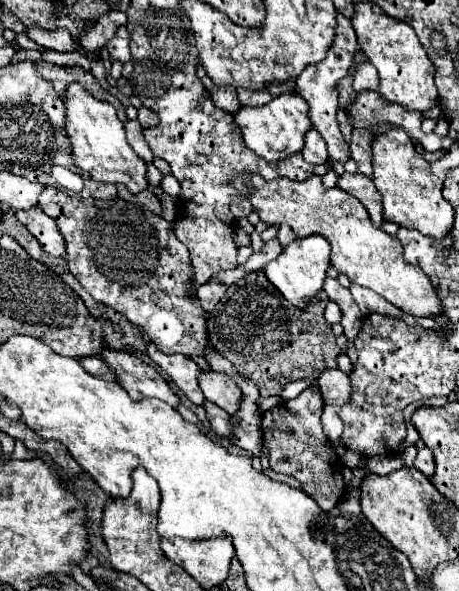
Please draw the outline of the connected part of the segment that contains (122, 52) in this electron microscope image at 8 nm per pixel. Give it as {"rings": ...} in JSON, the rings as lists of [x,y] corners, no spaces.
{"rings":[[[119,27],[117,33],[113,35],[111,41],[107,41],[107,51],[111,55],[111,61],[121,61],[121,63],[127,63],[131,59],[131,53],[129,53],[129,43],[131,43],[131,35],[127,33],[127,27]]]}

